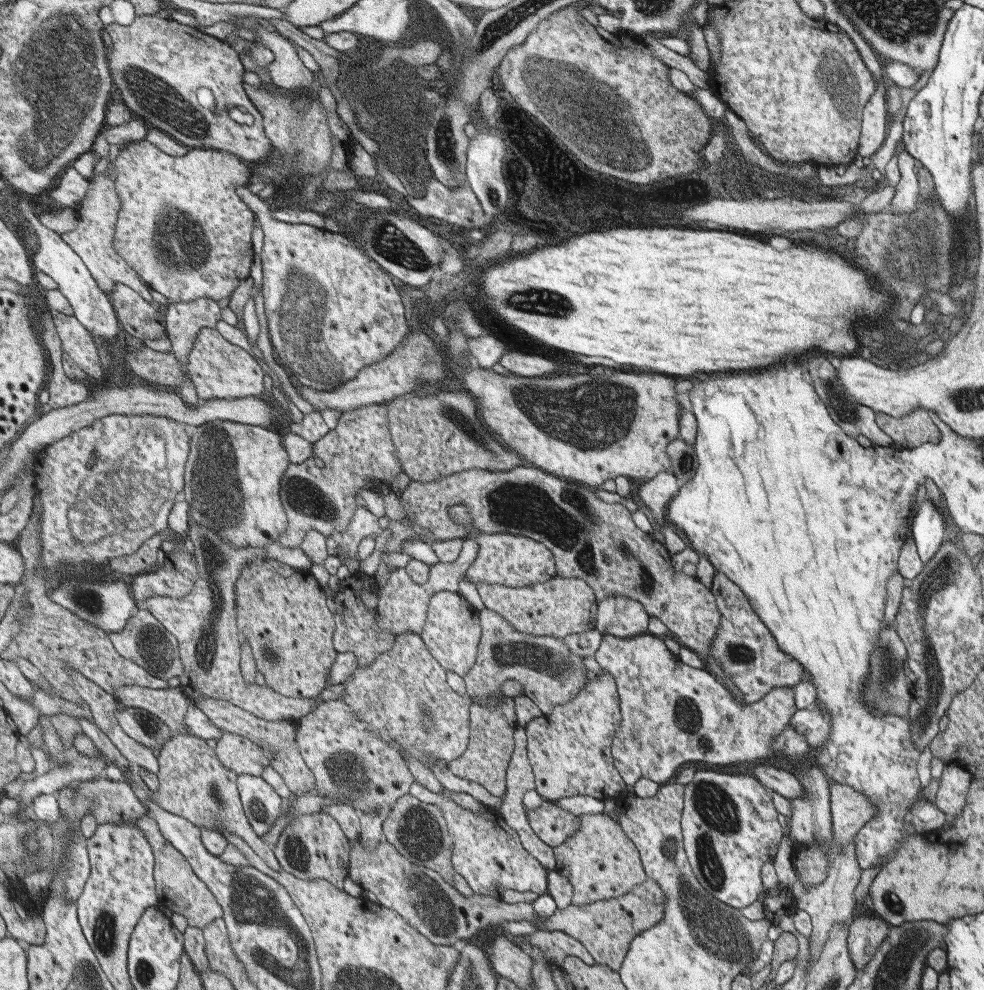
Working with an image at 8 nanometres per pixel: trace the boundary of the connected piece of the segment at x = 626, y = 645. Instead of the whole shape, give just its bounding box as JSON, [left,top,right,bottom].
[586,635,796,787]

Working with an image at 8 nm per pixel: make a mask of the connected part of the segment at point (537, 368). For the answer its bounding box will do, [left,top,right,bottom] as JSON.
[501,351,558,377]

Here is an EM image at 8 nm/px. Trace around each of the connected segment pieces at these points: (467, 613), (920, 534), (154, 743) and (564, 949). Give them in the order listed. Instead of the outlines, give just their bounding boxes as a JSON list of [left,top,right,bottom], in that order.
[[422,590,481,676],[911,500,950,565],[117,706,177,749],[524,929,596,964]]

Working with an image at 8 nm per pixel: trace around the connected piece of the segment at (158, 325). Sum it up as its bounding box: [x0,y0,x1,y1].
[112,283,167,339]

